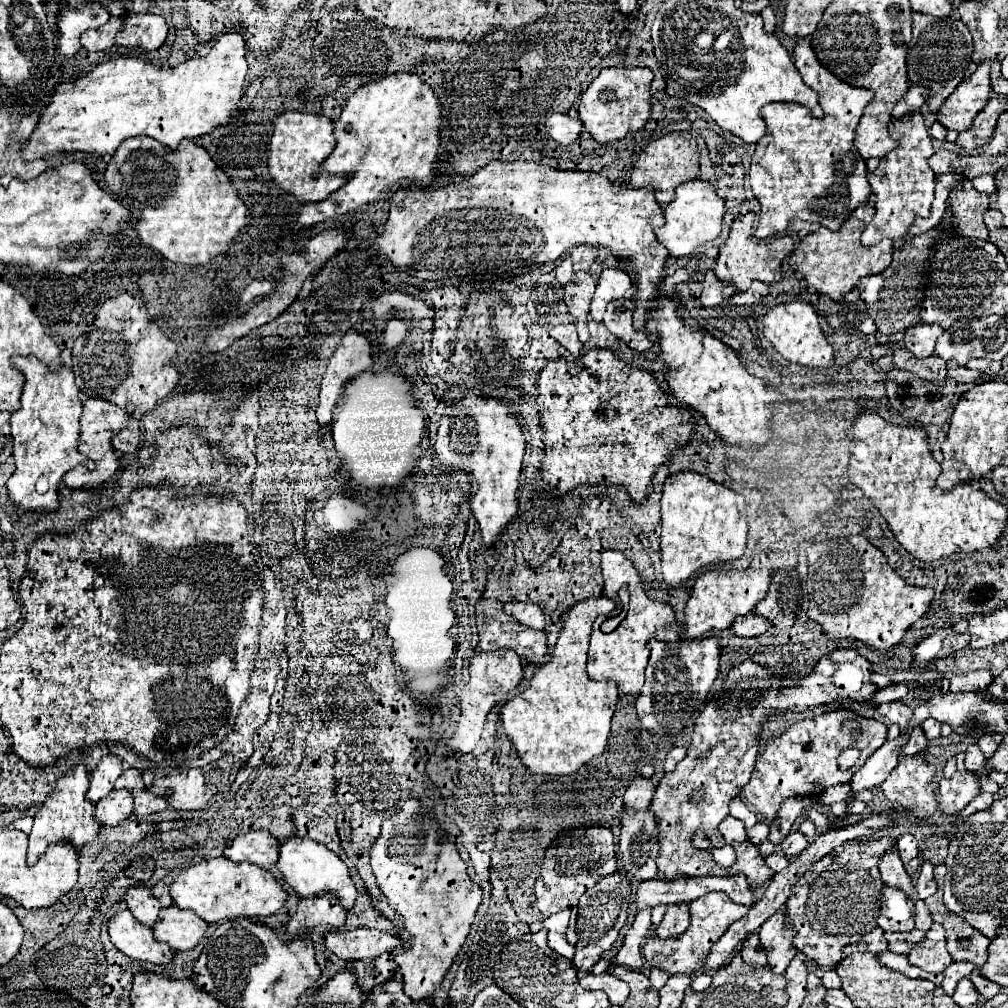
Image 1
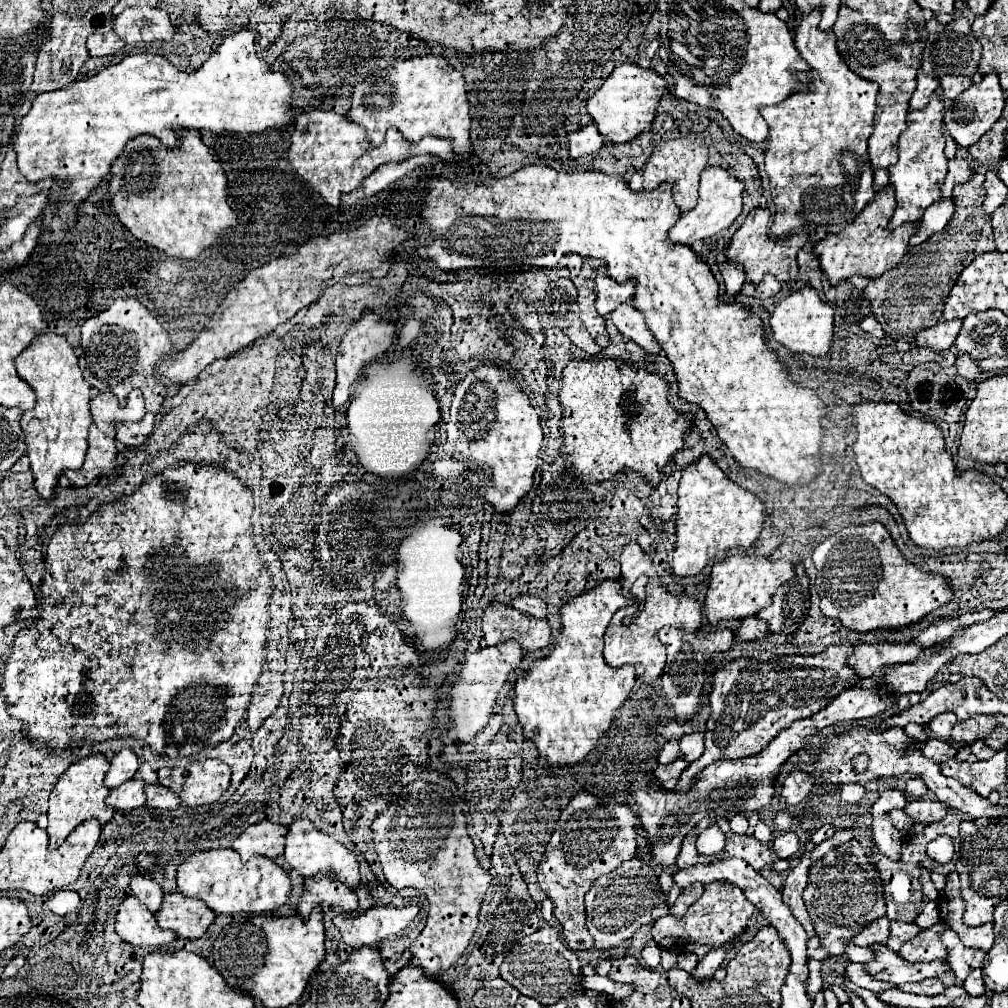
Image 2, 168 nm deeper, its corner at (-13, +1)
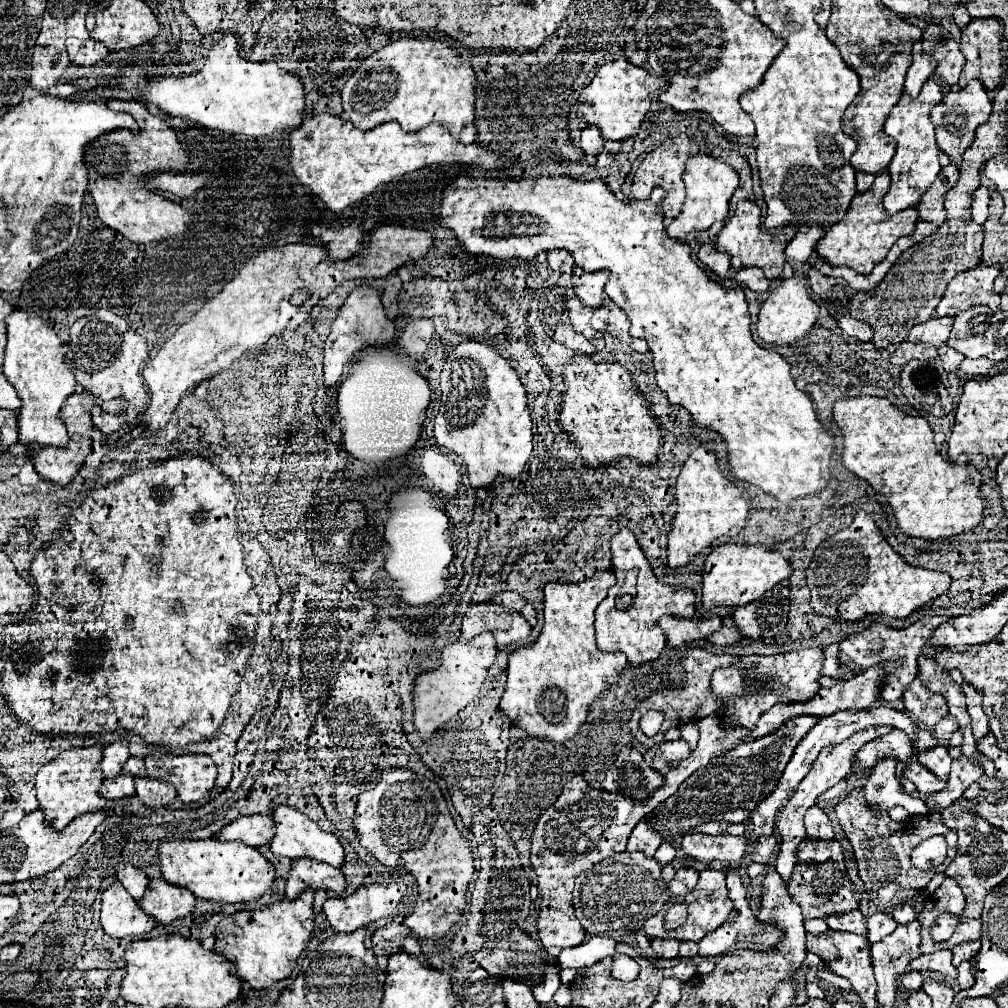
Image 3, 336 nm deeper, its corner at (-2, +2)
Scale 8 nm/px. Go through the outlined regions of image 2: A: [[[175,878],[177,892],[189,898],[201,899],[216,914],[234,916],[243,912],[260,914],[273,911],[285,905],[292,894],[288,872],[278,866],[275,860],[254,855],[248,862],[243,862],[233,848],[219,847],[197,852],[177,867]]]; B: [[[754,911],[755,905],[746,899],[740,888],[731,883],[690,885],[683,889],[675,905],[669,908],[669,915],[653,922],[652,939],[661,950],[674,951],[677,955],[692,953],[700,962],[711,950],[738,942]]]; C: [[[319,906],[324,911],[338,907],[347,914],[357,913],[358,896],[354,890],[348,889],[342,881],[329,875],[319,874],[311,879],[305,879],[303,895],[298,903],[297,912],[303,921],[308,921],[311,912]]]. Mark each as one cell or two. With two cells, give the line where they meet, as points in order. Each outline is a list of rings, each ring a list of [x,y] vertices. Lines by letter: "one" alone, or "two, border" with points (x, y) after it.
A: one
B: two, border (705, 886), (701, 895), (687, 909), (683, 917), (669, 915)
C: one

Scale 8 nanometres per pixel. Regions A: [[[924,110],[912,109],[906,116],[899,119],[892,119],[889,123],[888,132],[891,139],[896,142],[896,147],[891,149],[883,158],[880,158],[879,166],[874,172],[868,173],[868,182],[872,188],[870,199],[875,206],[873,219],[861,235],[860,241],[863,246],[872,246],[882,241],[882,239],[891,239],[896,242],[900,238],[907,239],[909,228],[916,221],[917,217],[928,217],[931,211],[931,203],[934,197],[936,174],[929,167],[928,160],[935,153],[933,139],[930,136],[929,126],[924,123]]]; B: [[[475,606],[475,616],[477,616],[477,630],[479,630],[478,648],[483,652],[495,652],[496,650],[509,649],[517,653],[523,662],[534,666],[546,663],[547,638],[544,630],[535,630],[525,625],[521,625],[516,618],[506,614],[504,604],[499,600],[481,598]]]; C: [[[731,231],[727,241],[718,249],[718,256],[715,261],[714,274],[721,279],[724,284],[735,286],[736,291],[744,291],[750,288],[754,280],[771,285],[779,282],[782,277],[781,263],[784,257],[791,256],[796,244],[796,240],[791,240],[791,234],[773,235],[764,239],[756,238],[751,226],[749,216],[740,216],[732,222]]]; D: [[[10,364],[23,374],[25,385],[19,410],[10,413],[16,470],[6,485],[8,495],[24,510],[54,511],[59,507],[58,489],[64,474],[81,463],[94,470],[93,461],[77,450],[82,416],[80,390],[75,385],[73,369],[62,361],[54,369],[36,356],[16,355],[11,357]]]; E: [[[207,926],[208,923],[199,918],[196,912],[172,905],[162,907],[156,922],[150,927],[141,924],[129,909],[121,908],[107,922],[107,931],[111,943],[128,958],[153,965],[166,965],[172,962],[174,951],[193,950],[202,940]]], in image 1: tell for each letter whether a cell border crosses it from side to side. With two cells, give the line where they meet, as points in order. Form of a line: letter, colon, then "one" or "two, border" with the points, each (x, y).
A: one
B: one
C: one
D: one
E: two, border (150, 926), (152, 935), (158, 941), (164, 941), (174, 950)

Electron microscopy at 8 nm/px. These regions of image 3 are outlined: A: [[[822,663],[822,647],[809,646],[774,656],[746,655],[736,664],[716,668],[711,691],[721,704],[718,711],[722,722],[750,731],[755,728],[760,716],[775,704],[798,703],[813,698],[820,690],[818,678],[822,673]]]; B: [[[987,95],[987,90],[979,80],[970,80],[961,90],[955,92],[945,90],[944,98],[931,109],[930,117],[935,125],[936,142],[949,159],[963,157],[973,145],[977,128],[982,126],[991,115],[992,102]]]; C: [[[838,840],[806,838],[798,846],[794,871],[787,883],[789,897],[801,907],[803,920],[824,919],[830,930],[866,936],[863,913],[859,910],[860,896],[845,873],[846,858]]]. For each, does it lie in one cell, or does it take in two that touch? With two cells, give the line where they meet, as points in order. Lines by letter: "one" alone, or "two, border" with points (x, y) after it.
A: one
B: one
C: two, border (858, 909), (844, 911), (841, 914), (829, 914), (823, 918)

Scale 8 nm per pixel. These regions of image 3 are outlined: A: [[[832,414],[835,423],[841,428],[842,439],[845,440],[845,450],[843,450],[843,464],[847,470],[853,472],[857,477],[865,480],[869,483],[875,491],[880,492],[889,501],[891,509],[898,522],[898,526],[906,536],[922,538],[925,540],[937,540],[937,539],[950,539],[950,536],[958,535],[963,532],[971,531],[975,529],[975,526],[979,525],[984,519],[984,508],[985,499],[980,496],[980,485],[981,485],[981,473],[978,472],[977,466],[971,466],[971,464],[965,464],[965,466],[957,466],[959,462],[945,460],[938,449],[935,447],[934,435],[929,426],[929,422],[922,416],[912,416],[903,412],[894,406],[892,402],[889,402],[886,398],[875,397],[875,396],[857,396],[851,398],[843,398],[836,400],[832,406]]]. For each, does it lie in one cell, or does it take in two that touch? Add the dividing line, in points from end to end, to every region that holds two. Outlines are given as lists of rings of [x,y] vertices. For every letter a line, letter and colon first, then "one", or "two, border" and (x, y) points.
A: one

